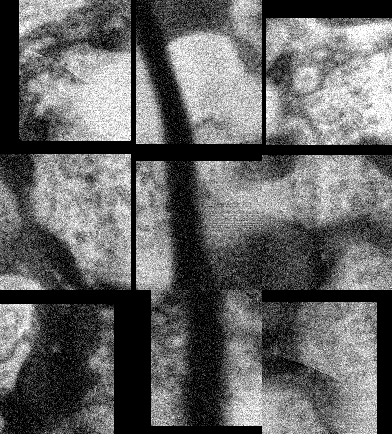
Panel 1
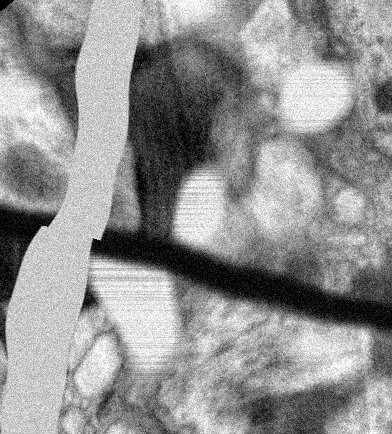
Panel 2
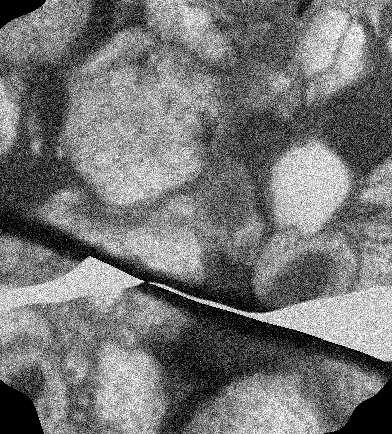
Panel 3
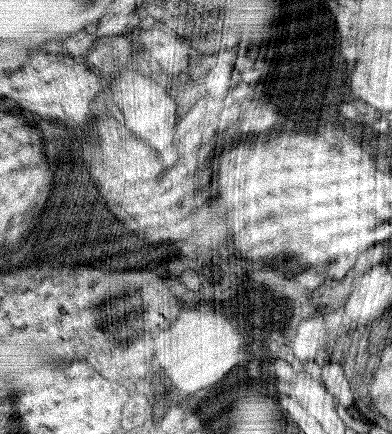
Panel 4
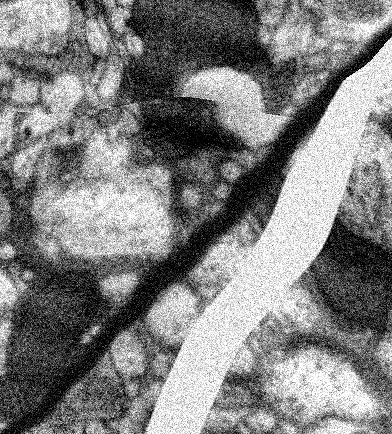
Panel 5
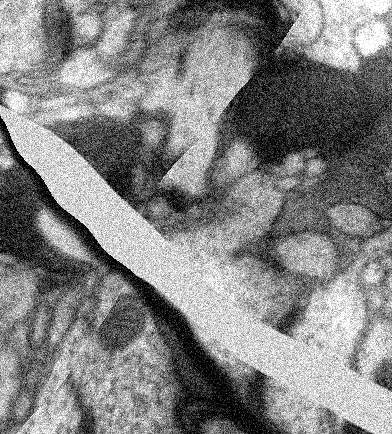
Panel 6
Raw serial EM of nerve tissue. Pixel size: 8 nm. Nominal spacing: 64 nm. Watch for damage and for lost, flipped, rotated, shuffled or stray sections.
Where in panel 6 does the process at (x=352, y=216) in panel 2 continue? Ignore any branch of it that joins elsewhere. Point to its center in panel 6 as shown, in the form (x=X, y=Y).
(x=354, y=218)

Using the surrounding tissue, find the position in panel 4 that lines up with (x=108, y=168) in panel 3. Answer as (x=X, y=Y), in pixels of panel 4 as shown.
(x=281, y=161)

